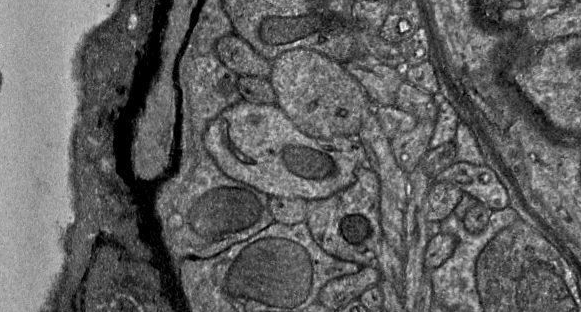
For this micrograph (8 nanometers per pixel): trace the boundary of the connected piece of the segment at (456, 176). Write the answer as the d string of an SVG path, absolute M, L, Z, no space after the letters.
M454 162L433 178L433 182L451 183L491 210L509 206L505 187L488 166Z

